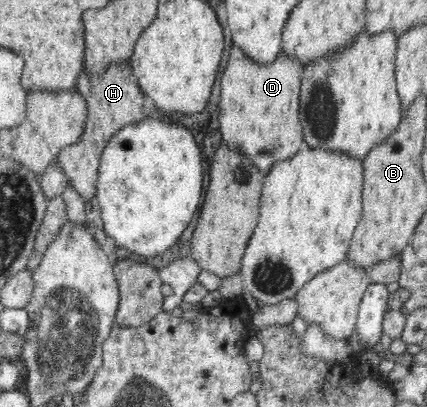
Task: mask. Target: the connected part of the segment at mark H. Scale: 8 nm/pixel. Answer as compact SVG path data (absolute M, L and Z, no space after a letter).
M112 62L100 74L87 74L85 68L83 68L78 76L76 89L87 102L84 132L80 136L80 142L68 144L68 146L62 148L63 152L60 152L57 163L69 178L69 186L77 194L80 194L85 202L88 202L96 194L96 178L98 166L104 153L104 146L110 142L110 138L120 128L144 120L144 94L140 90L137 78L133 75L133 68L128 62Z

